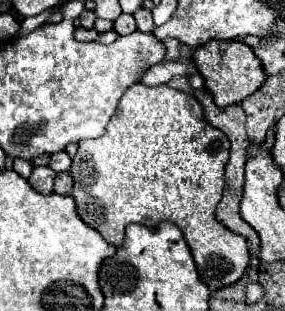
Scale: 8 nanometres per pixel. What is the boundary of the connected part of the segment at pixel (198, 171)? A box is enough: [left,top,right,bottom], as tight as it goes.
[71,82,249,292]

